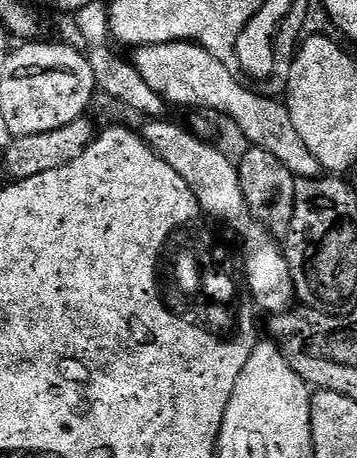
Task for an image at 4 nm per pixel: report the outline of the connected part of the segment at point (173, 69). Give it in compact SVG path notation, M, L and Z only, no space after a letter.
M164 42L139 46L132 51L133 67L143 76L143 81L157 92L166 104L175 106L206 106L214 110L214 115L230 117L243 130L252 145L271 152L285 165L285 168L297 178L316 178L322 173L319 160L311 156L307 144L303 144L299 132L295 132L295 123L291 121L291 112L284 101L276 102L265 94L256 94L248 90L232 73L230 66L223 60L215 60L207 48L195 42Z

